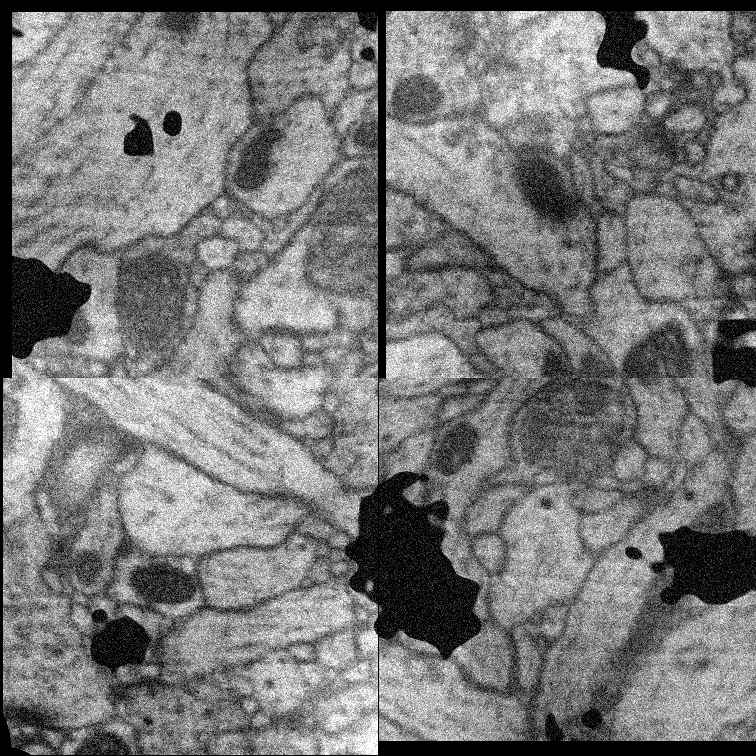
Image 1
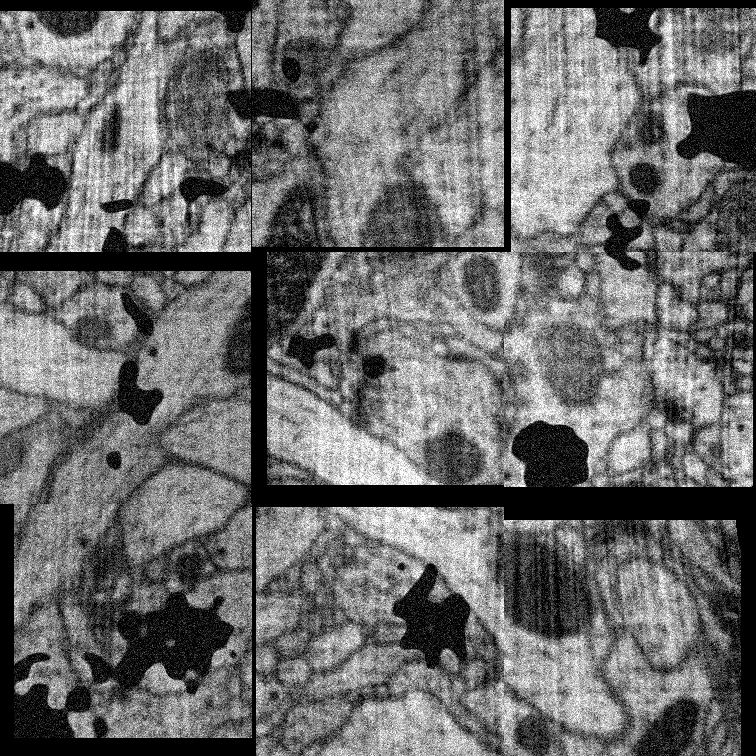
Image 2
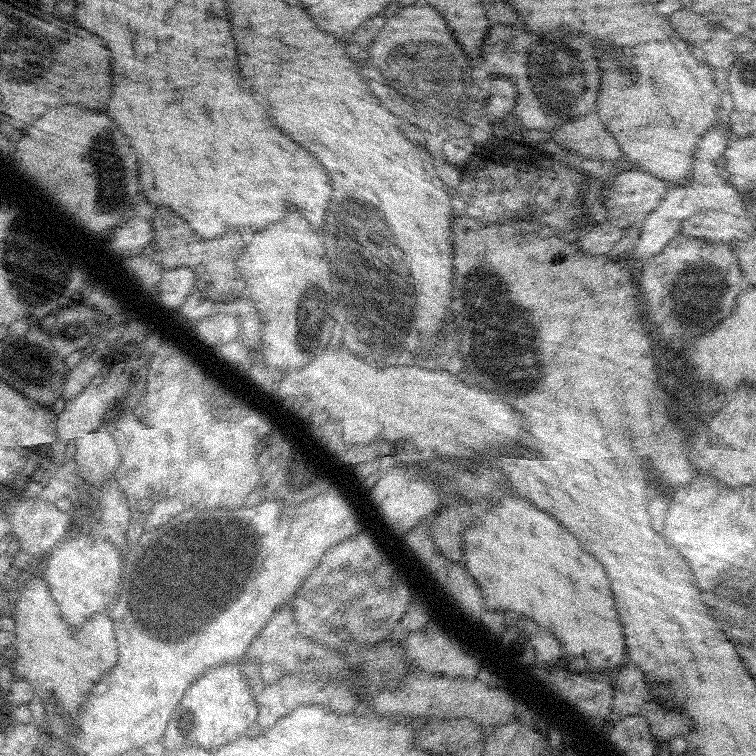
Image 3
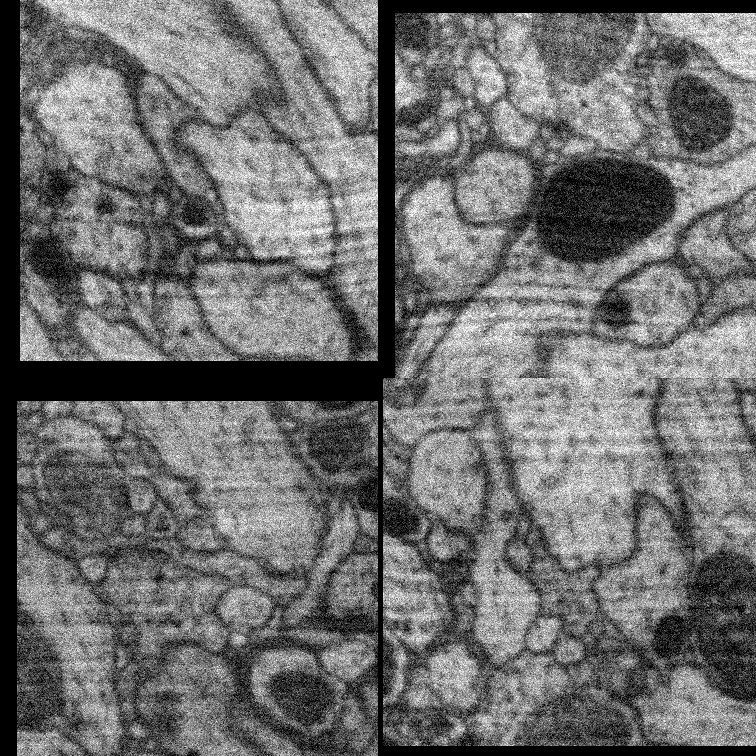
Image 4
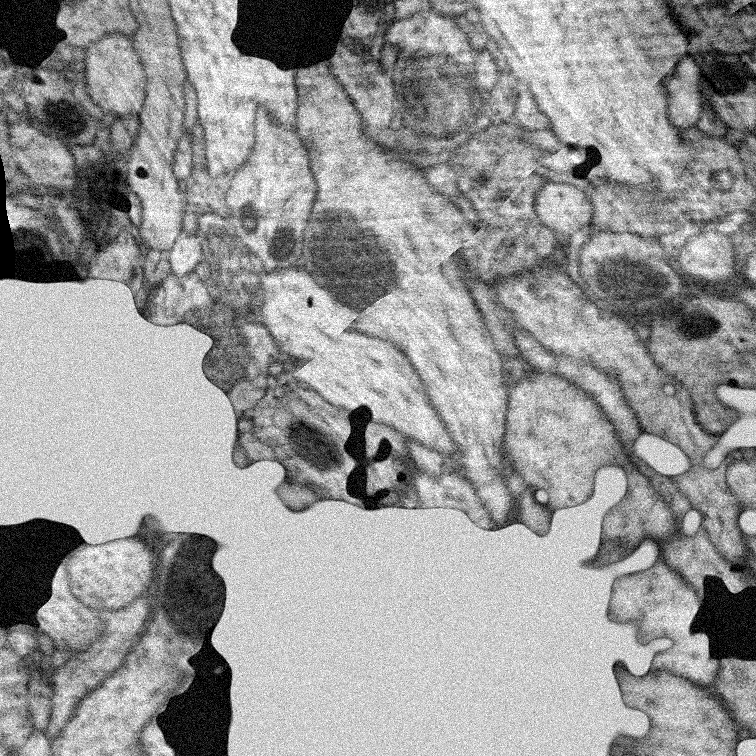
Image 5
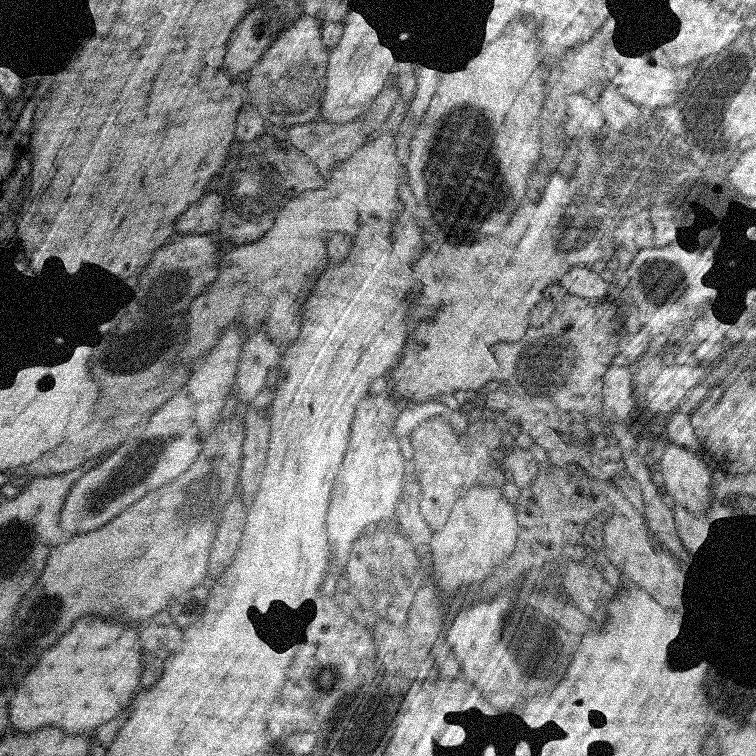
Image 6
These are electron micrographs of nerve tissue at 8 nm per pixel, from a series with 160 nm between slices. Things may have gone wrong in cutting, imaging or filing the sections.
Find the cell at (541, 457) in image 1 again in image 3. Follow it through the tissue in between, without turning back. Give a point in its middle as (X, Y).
(558, 83)

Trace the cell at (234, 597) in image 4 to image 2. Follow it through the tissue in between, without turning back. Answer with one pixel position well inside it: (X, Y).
(140, 227)

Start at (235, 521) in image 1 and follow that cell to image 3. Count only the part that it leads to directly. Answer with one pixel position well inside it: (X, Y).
(526, 560)

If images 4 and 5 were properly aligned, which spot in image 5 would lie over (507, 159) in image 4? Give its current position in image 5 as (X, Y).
(110, 552)

